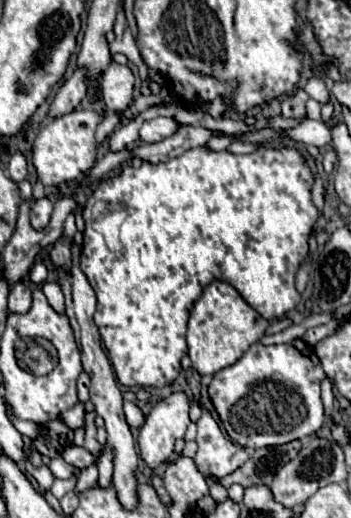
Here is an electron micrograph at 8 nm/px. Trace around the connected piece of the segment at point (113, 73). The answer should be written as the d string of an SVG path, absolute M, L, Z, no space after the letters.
M115 61L103 73L101 93L103 101L113 111L125 111L133 101L133 83L135 77L127 65L117 65Z

